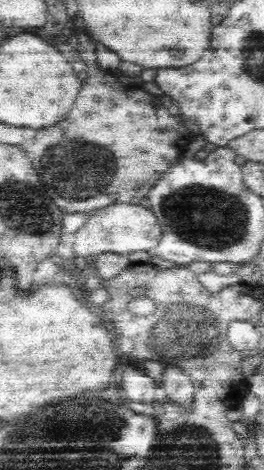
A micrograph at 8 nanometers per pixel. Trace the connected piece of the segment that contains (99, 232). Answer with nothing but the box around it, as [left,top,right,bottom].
[72,204,164,257]

